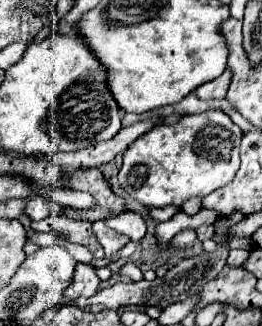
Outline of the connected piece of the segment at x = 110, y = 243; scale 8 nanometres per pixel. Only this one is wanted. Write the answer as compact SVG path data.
M95 221L93 223L93 233L95 233L97 241L101 243L101 247L105 251L105 259L115 259L117 253L129 243L127 235L121 235L121 233L109 229L105 225L105 221Z

